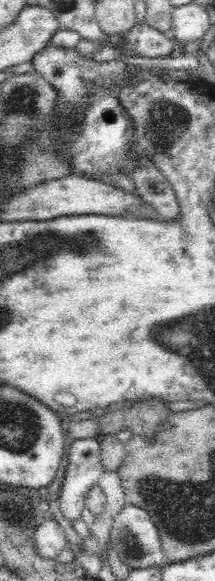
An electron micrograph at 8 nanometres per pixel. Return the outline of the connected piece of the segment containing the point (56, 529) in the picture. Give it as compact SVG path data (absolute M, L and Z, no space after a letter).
M54 519L44 520L33 533L34 549L42 559L56 559L67 547L67 538Z

